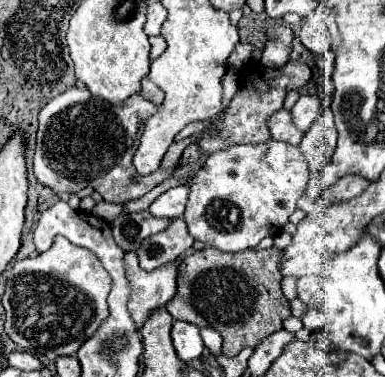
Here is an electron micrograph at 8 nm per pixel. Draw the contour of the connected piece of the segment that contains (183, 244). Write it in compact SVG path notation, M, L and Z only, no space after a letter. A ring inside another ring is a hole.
M176 217L166 231L156 233L142 241L142 245L138 247L140 267L144 271L164 267L180 259L184 253L188 253L192 245L194 245L194 237L188 233L184 219Z

